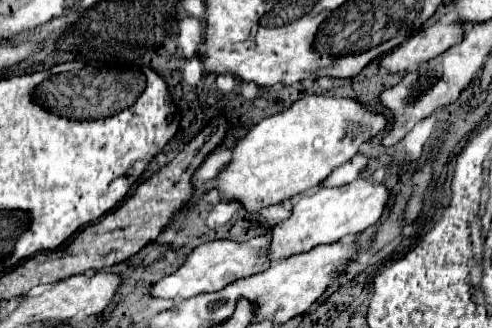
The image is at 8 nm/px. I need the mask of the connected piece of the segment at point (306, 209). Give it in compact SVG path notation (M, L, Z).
M359 177L343 187L319 187L313 195L303 195L299 203L295 203L291 217L271 229L273 241L269 245L269 257L275 261L295 253L311 251L315 245L335 243L347 235L357 235L379 221L391 197L393 191L385 181L373 183L369 177Z

